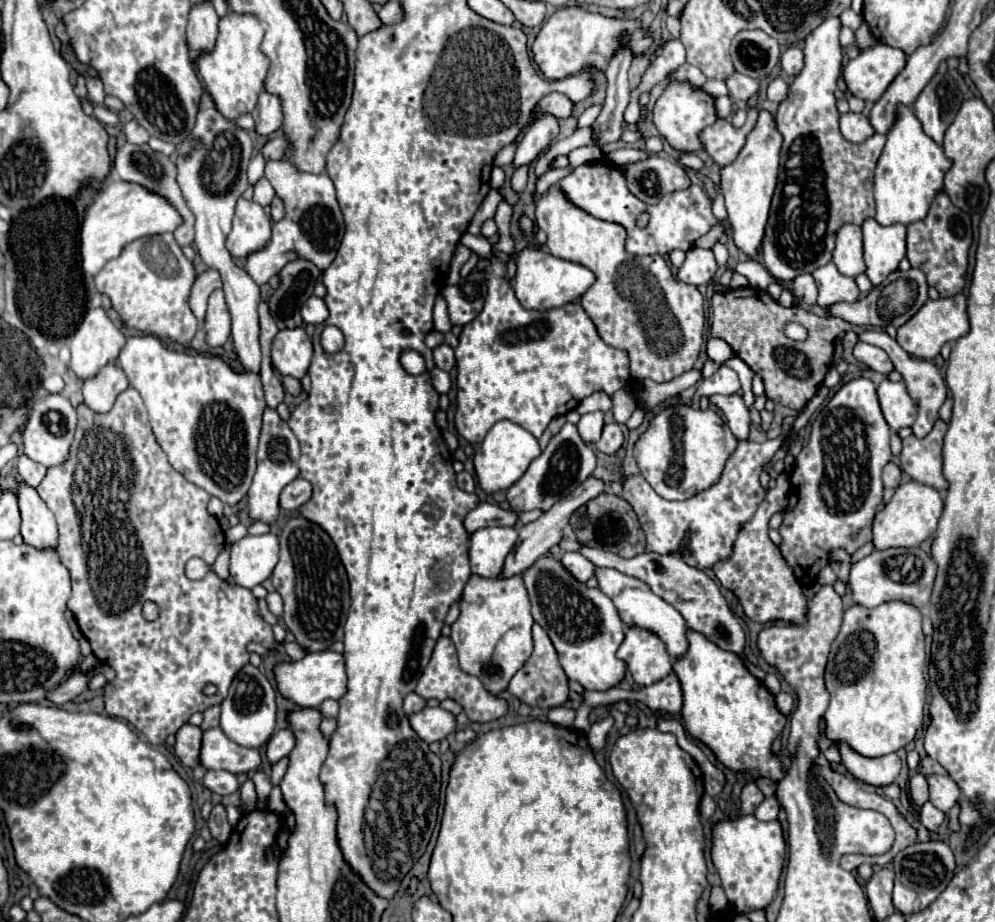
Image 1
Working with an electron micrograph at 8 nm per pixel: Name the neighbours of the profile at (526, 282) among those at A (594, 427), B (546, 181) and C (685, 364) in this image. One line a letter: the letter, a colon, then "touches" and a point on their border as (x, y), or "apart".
A: apart
B: apart
C: touches (575, 263)

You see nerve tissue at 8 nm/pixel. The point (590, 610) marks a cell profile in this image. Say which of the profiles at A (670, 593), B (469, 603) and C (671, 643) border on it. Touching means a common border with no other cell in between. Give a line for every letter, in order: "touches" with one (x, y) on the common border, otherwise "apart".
A: apart
B: touches (528, 598)
C: touches (613, 604)

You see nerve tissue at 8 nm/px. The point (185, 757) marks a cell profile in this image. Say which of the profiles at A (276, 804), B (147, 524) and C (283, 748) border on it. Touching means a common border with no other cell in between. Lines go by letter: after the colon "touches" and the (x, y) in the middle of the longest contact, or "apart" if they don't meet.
A: apart
B: touches (180, 727)
C: apart

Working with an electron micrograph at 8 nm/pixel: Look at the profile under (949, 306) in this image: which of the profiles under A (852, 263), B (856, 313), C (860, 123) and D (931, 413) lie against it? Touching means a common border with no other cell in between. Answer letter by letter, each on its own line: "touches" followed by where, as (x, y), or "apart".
A: apart
B: touches (912, 315)
C: apart
D: touches (910, 353)

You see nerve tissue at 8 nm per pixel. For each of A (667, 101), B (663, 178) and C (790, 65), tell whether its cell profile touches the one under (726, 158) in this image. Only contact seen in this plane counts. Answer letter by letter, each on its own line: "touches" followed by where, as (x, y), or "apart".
A: touches (701, 130)
B: apart
C: apart

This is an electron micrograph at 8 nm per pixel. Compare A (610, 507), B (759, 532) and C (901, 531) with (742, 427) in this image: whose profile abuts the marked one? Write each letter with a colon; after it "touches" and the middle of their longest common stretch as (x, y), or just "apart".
A: apart
B: apart
C: apart

